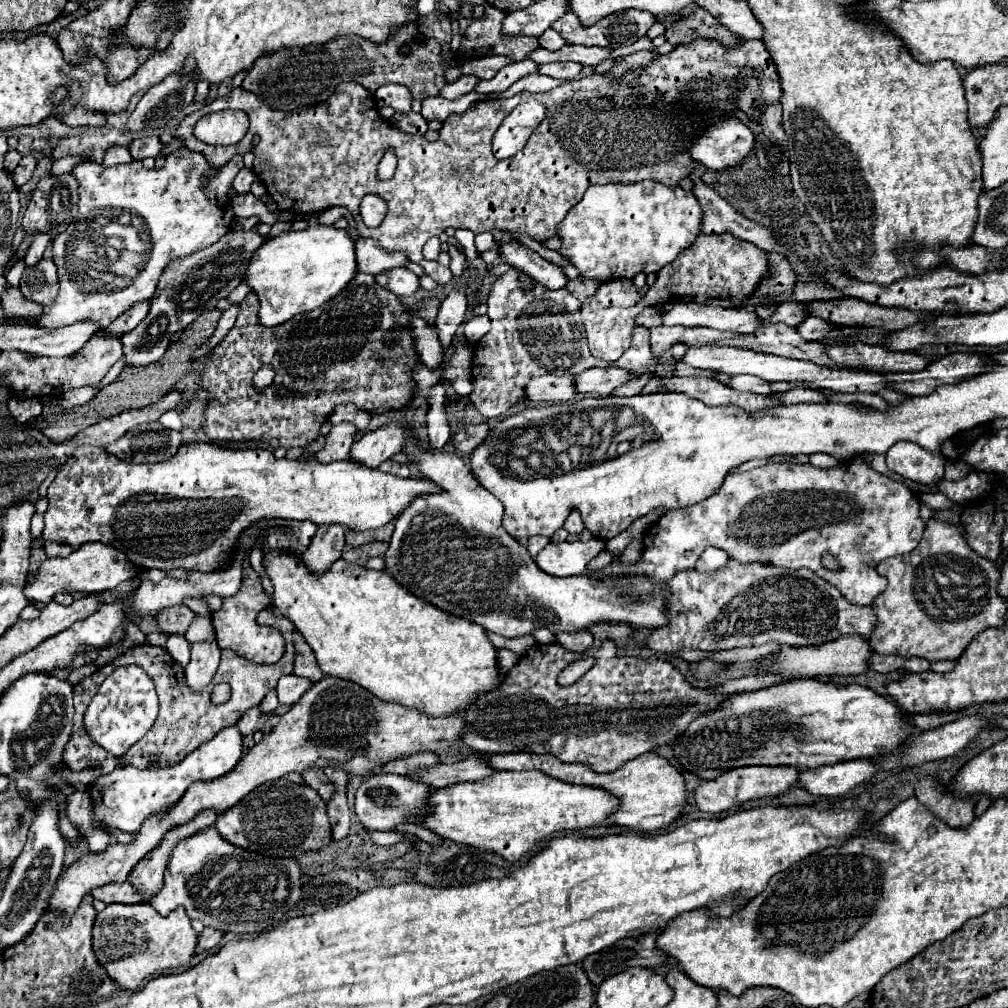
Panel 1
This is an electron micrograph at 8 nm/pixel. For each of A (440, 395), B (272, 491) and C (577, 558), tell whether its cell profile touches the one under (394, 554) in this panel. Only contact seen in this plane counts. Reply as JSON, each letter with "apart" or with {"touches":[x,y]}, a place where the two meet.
{"A":{"touches":[433,448]},"B":{"touches":[420,496]},"C":{"touches":[552,574]}}

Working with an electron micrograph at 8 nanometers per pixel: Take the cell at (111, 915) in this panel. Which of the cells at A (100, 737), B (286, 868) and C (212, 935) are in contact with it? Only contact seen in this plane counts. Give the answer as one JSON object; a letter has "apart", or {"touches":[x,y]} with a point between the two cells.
{"A":"apart","B":{"touches":[171,911]},"C":{"touches":[197,943]}}

